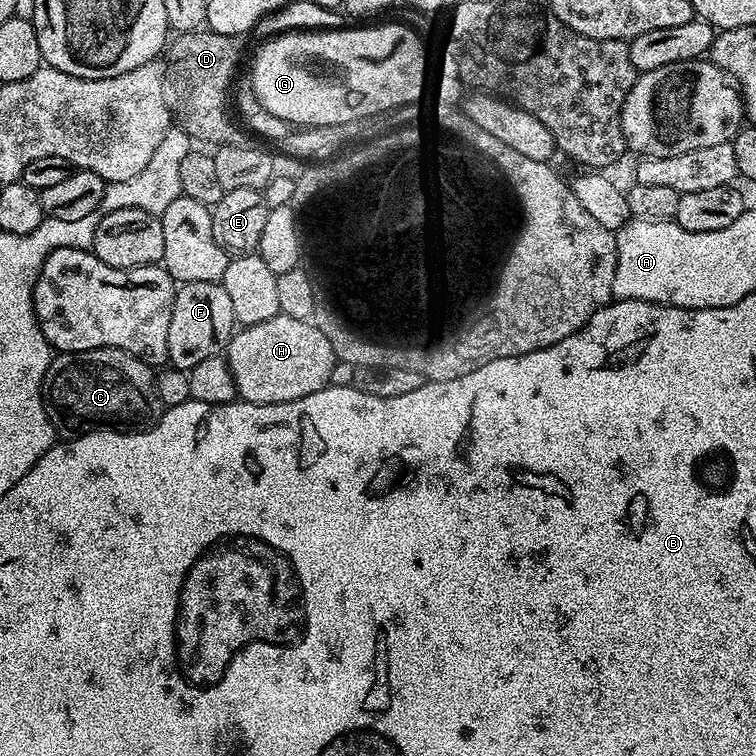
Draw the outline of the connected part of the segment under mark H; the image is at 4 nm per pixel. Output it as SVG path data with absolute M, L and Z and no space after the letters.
M283 314L233 331L226 359L236 383L236 395L246 404L281 404L329 387L336 351L315 323Z

